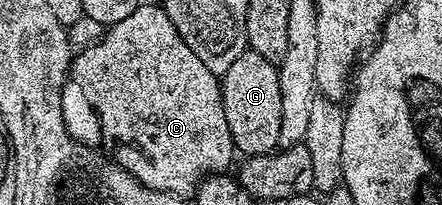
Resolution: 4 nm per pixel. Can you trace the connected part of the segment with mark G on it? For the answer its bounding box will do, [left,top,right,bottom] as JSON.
[219,48,282,155]

